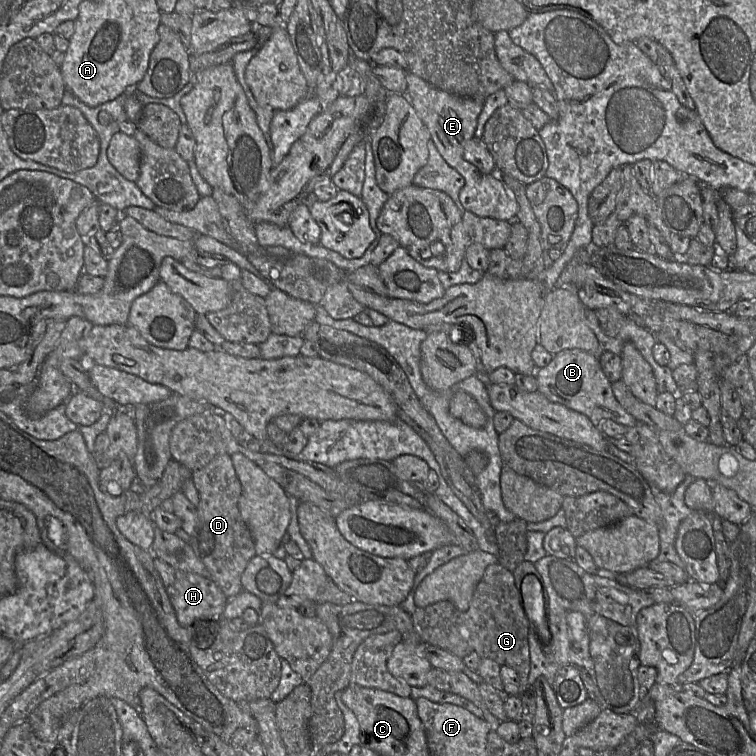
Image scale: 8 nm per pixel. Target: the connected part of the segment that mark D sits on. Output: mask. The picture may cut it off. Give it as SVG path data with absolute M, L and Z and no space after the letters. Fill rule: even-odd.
M218 455L206 466L193 471L192 479L198 490L197 521L191 536L191 546L205 565L212 579L228 599L242 590L241 575L248 562L256 555L251 533L239 510L242 485L236 474L232 457Z

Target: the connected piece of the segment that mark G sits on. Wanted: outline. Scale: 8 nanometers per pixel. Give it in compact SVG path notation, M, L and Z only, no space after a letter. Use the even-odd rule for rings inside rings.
M499 562L491 564L485 569L482 579L477 584L467 611L459 611L448 600L439 601L426 607L417 607L411 614L414 632L422 642L444 649L461 659L476 652L481 658L492 659L500 666L509 666L518 673L520 684L527 685L530 671L528 645L530 623L522 607L520 591L514 582L512 572Z

